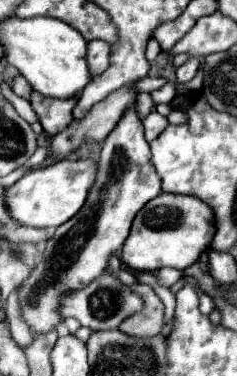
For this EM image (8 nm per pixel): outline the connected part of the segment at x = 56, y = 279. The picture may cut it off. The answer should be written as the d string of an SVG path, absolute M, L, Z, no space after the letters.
M133 104L125 110L125 116L121 116L117 128L113 128L113 132L103 142L97 180L81 212L53 232L45 244L39 264L19 288L21 314L31 332L49 332L63 320L57 310L61 296L69 290L87 286L107 268L109 256L121 250L125 238L129 236L135 214L159 194L161 180L151 166L151 150L143 136L141 118Z

